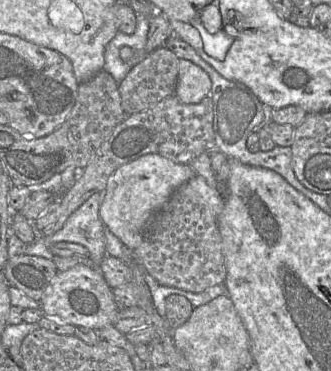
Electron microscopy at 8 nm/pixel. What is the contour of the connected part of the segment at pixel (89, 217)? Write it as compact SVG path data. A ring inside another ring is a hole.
M104 191L91 195L65 220L62 227L52 235L39 236L41 252L34 253L52 259L51 246L57 242L78 243L89 251L89 258L94 263L94 269L99 271L99 264L106 254L104 224L99 216L99 207Z

